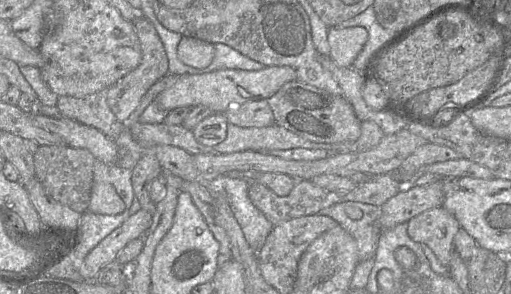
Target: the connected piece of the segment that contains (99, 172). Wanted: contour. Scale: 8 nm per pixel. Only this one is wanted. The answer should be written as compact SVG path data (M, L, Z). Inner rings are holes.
M95 160L88 211L95 214L117 215L124 210L124 201L109 181L109 164Z

